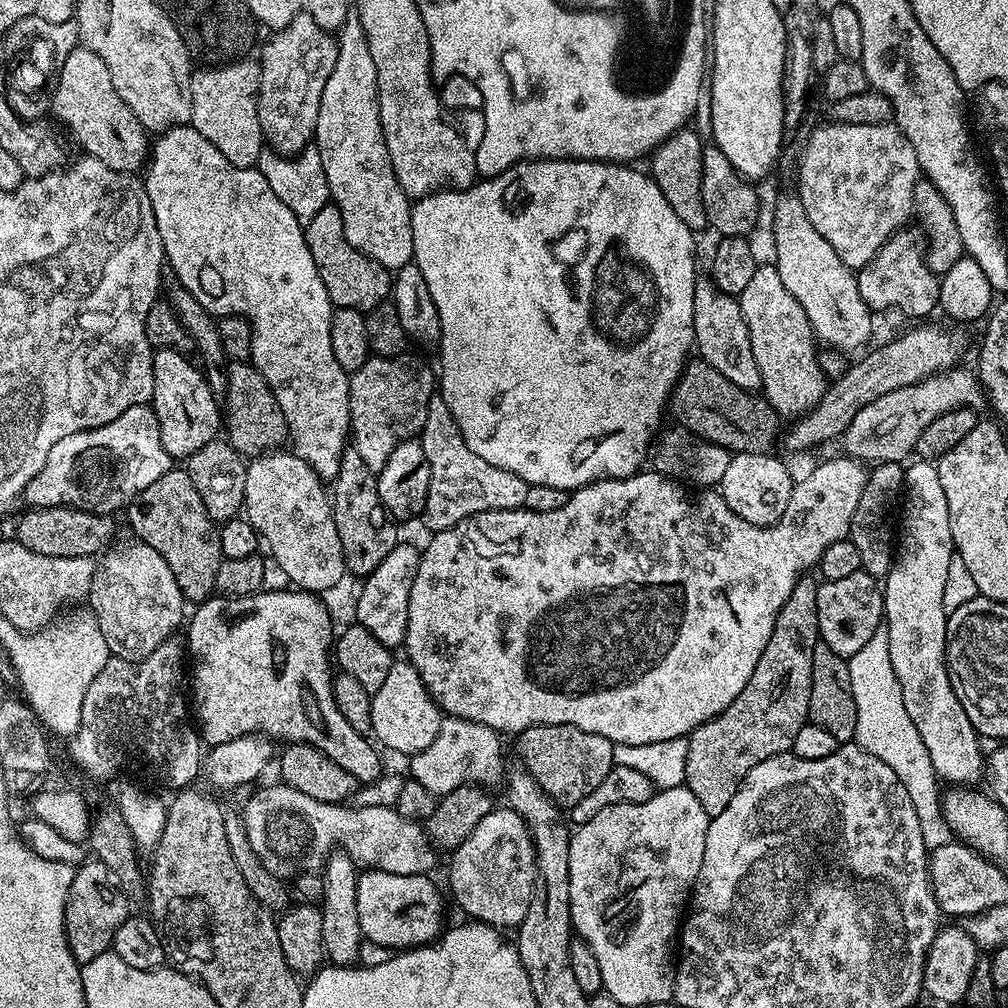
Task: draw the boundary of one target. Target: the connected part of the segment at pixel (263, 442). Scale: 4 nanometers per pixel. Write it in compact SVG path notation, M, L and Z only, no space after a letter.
M232 362L222 397L222 428L226 439L237 452L251 458L281 447L289 439L288 423L270 390L266 378L250 362Z

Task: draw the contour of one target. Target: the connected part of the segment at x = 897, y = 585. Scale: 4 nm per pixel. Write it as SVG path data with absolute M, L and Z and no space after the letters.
M922 458L911 461L905 467L902 494L892 568L882 580L883 623L888 629L890 663L894 666L898 686L902 686L902 703L906 706L906 714L910 714L914 730L918 730L926 751L930 753L930 762L934 762L937 777L944 782L949 780L947 783L952 786L976 786L979 785L976 784L979 780L981 783L986 772L986 757L979 748L981 737L974 730L970 718L966 718L966 710L962 710L962 702L958 702L958 694L954 694L954 686L950 686L948 663L944 660L944 651L948 649L950 613L943 608L943 596L946 594L947 570L955 555L955 548L953 534L950 532L946 494L938 479L935 463Z

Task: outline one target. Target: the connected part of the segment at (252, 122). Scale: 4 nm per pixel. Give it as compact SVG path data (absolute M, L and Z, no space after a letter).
M236 64L224 71L196 76L192 92L195 92L196 128L200 128L202 138L218 146L218 150L226 154L226 162L234 162L234 166L243 168L253 167L266 148L262 126L258 122L260 71L255 64Z

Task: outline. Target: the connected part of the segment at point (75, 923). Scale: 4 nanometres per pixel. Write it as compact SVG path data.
M88 858L76 868L74 878L68 882L68 897L64 907L64 929L68 939L70 954L74 954L77 964L90 962L90 958L98 958L98 954L109 951L114 942L114 934L118 934L118 926L126 922L130 914L130 901L117 885L112 871L106 865L95 858Z

